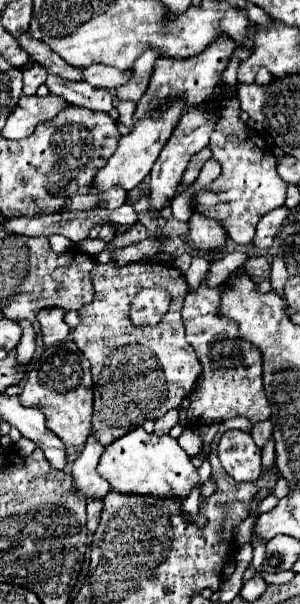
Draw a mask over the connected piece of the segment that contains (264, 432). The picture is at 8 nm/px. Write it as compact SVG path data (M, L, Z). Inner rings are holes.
M270 420L259 422L251 429L253 440L259 448L262 448L272 438L272 433L273 427Z

